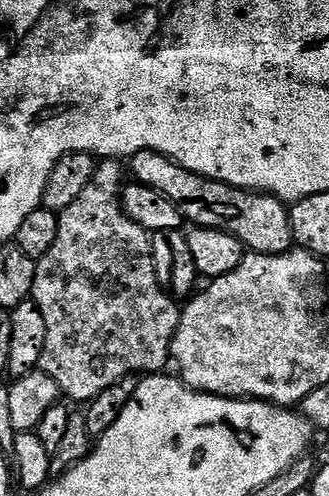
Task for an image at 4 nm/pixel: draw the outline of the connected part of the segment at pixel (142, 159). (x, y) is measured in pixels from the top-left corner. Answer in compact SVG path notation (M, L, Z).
M154 150L135 152L133 158L128 159L127 170L134 174L136 181L147 188L155 188L171 204L179 208L182 219L194 227L215 228L219 232L227 232L235 236L245 246L246 251L255 254L286 254L288 250L294 249L293 229L289 219L290 207L279 198L271 194L262 194L251 190L241 190L238 186L228 186L222 182L216 182L210 178L199 176L187 168L183 168L178 162L173 162L167 156L163 156Z

